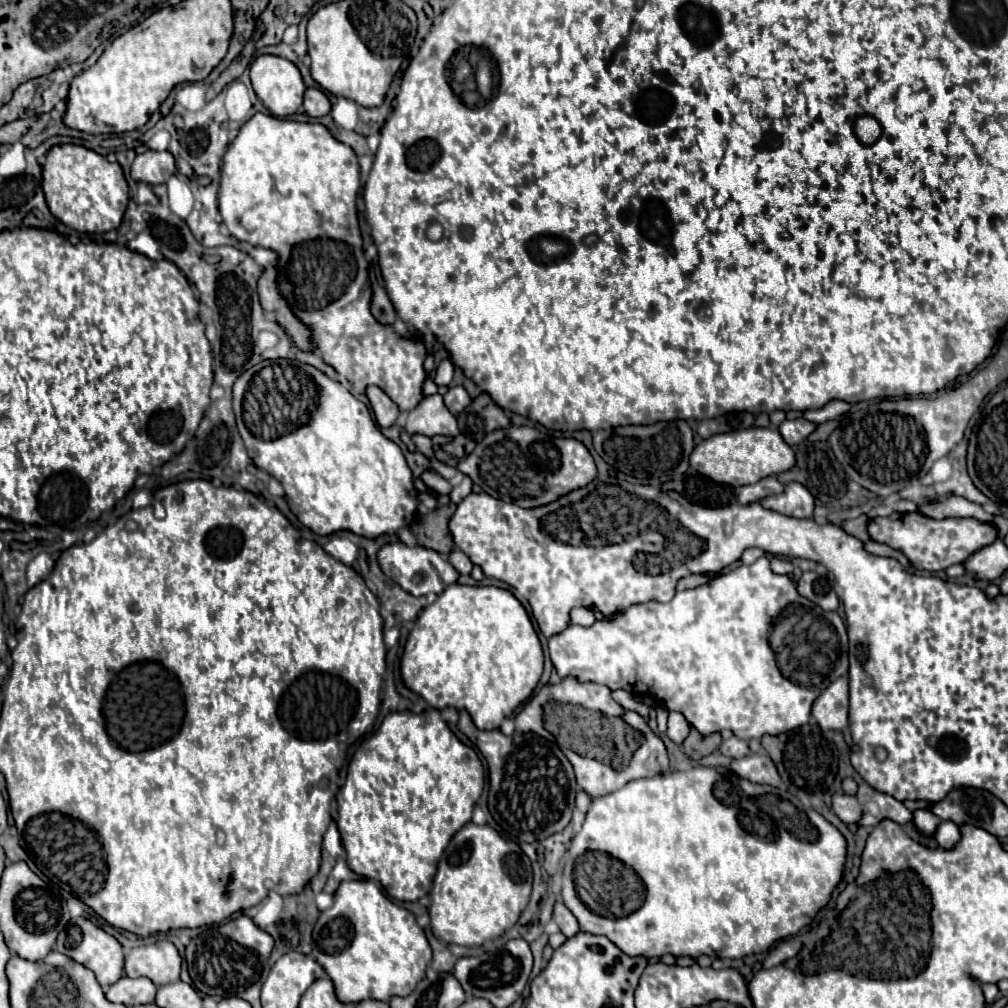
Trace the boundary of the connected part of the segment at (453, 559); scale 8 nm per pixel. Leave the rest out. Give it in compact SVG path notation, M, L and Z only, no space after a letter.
M453 549L451 553L449 553L449 563L461 573L461 575L469 575L471 573L471 561L469 561L469 557L463 553L463 551L459 551L459 549Z

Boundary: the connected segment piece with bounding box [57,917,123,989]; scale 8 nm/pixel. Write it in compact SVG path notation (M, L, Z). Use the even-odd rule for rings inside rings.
M85 917L73 919L69 923L69 927L65 929L65 933L57 941L57 951L61 951L63 955L71 957L73 961L85 965L87 969L91 969L103 989L107 989L109 985L113 985L123 975L123 947L121 947L121 943L113 935L105 933L101 927L93 925Z

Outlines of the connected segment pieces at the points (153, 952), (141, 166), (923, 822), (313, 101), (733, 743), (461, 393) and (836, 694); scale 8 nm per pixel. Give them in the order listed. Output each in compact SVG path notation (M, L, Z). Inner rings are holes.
M171 941L135 947L125 957L129 977L149 977L155 985L175 983L181 973L181 955Z
M147 149L145 153L137 155L131 167L131 177L135 181L145 181L149 185L165 183L175 173L175 159L169 151L153 151Z
M917 809L917 811L913 813L913 823L917 825L917 829L919 829L921 833L933 835L933 831L937 829L939 819L937 819L937 815L933 815L929 809Z
M307 89L305 101L303 101L303 111L311 117L323 117L331 111L331 101L321 89Z
M735 735L731 739L725 739L719 747L719 751L731 759L739 759L739 757L745 757L749 755L749 747L747 747L747 741L743 739L737 739Z
M457 385L457 387L449 387L449 391L445 393L445 405L451 413L457 413L457 411L463 411L467 405L471 403L471 397L469 393L465 391L465 387Z
M835 679L813 703L813 717L821 729L843 729L848 726L849 681Z

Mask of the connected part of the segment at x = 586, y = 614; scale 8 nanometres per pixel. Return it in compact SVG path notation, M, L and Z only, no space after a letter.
M575 607L575 609L569 613L569 617L571 617L571 623L583 625L583 627L589 627L589 625L595 621L593 613L591 613L589 609L585 609L585 607Z

